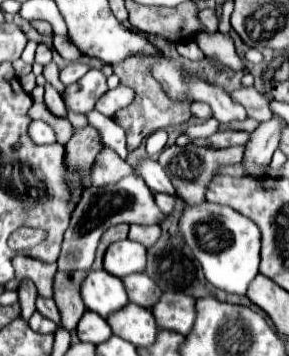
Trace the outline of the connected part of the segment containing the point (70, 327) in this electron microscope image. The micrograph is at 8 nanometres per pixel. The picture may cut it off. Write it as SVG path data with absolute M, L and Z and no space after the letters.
M57 271L53 279L53 299L61 315L61 327L71 333L75 331L79 317L87 311L87 307L83 307L83 301L79 299L79 281L85 277L85 271L75 271L71 279L65 279L65 275Z

